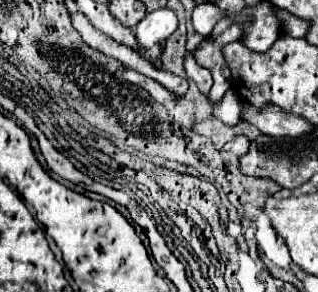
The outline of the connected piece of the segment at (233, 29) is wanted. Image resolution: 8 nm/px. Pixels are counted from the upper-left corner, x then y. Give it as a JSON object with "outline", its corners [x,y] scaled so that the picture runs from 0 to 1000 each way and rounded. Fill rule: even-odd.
{"outline":[[[736,82],[717,99],[708,99],[695,120],[670,127],[670,134],[638,134],[619,161],[613,161],[613,209],[657,236],[676,284],[664,298],[664,318],[651,332],[651,346],[664,360],[682,360],[695,353],[708,312],[726,298],[726,257],[720,257],[720,229],[714,229],[714,209],[701,195],[701,161],[726,140],[755,134],[764,113],[764,86]]]}

